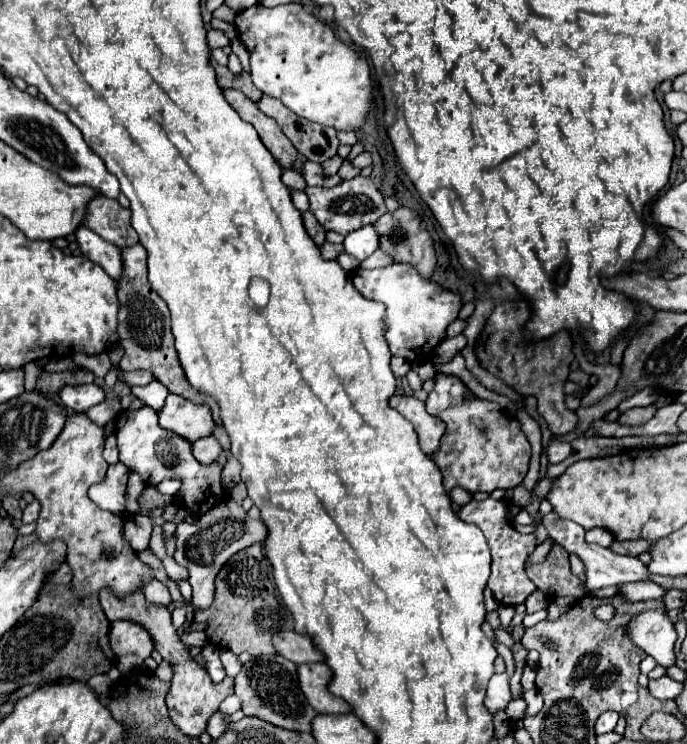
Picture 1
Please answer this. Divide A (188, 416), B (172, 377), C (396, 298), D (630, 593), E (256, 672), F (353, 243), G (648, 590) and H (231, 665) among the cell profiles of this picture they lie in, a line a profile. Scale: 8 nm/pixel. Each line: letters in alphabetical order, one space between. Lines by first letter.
A
B
C
D G
E
F
H

